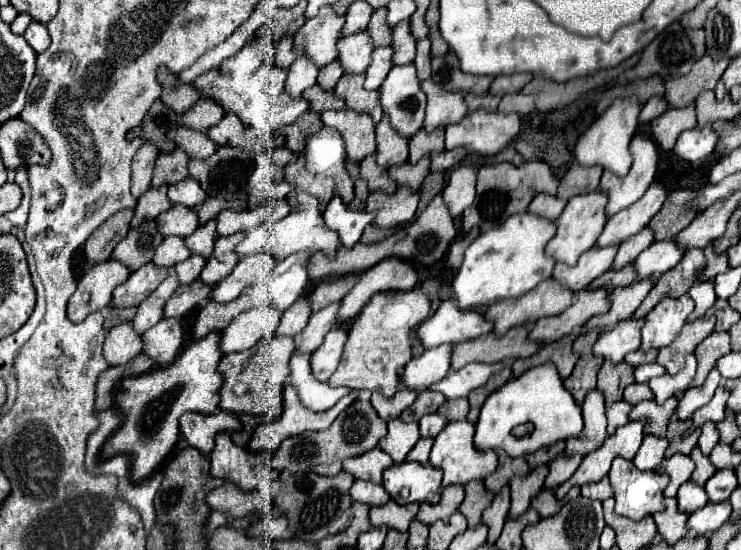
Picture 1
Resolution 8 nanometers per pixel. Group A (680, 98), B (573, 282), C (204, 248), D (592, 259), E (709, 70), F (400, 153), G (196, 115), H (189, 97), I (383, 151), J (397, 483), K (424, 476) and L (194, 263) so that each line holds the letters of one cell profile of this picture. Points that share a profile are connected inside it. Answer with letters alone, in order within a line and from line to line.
A E
B D
C
F I
G
H
J K
L

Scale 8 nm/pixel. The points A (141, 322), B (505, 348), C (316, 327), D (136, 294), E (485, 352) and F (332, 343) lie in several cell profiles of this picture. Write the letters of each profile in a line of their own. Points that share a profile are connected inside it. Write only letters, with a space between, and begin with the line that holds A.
A
B E
C
D
F

